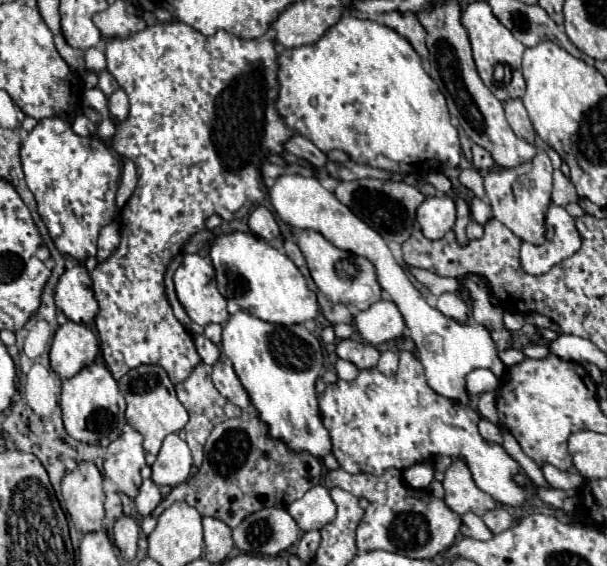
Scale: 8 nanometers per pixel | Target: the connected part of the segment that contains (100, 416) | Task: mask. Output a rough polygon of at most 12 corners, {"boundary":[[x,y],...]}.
{"boundary":[[103,363],[63,381],[65,431],[105,447],[119,437],[123,395]]}

